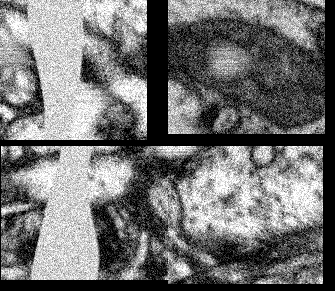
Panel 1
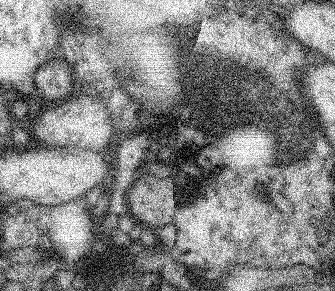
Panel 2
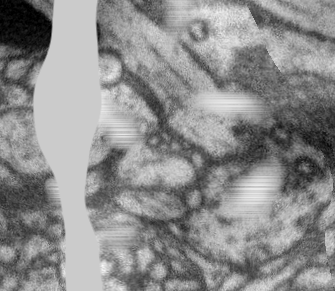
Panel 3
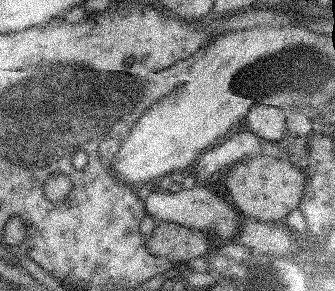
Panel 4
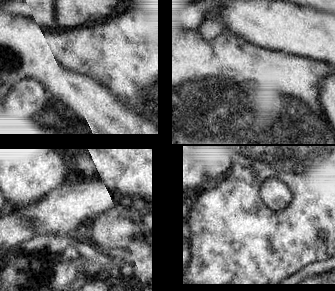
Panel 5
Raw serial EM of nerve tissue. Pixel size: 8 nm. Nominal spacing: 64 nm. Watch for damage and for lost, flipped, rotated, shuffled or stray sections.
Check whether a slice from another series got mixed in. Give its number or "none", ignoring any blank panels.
none

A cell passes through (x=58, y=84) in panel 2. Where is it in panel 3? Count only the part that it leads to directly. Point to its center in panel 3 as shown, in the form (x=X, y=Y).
(x=107, y=68)

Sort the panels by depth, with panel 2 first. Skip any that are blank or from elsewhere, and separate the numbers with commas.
2, 1, 5, 4, 3

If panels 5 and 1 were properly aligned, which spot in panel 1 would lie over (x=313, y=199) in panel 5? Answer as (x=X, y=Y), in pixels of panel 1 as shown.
(x=293, y=158)

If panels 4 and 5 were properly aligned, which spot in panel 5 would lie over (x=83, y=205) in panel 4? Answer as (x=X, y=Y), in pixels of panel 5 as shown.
(x=248, y=213)

